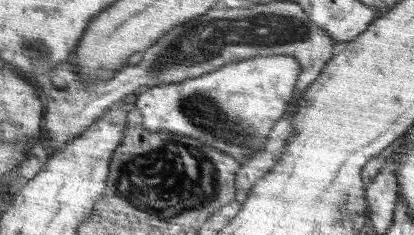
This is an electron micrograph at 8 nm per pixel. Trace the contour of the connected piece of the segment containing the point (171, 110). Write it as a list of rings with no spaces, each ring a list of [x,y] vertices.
[[[289,55],[252,57],[216,69],[214,72],[177,83],[153,86],[137,96],[136,109],[141,111],[144,129],[148,133],[160,130],[183,134],[213,146],[221,153],[231,156],[243,163],[249,156],[259,152],[265,146],[272,128],[283,117],[287,105],[293,99],[293,90],[301,73],[297,59]]]

